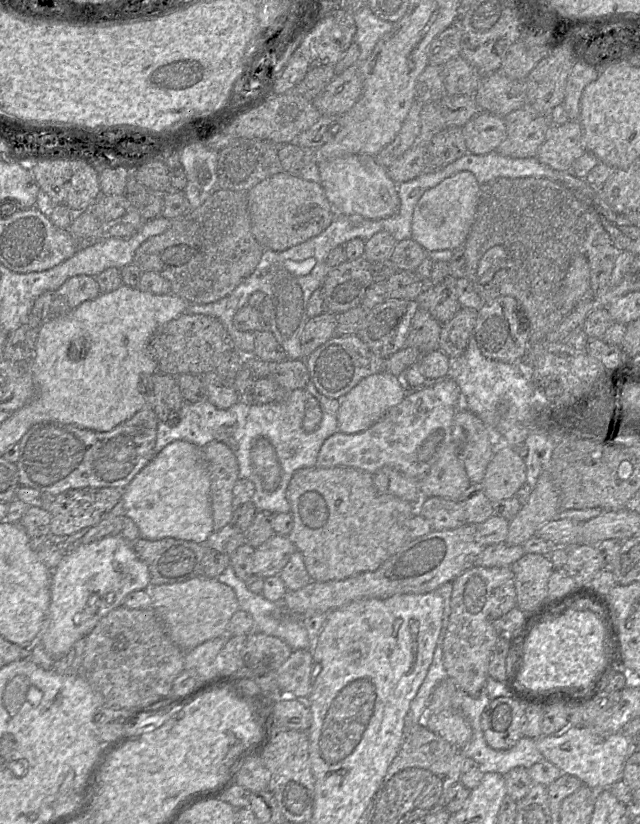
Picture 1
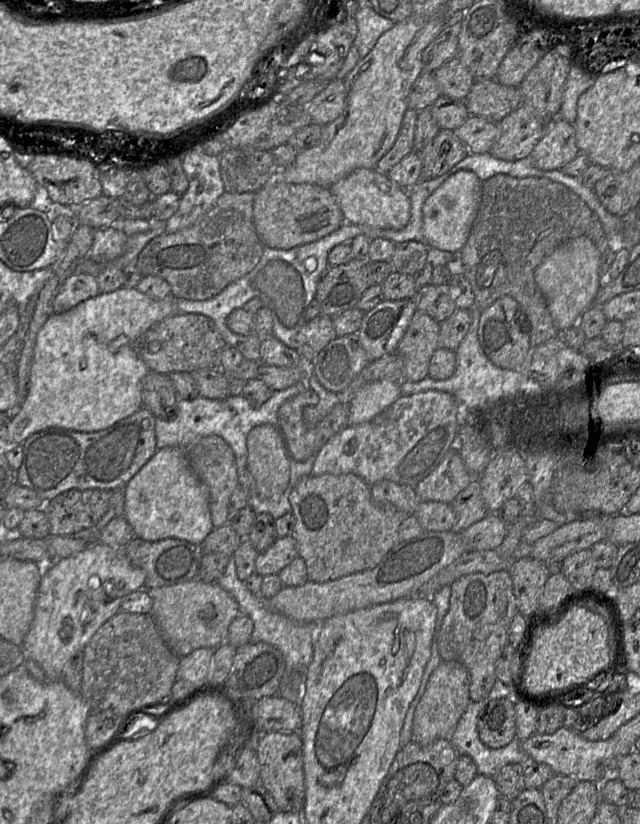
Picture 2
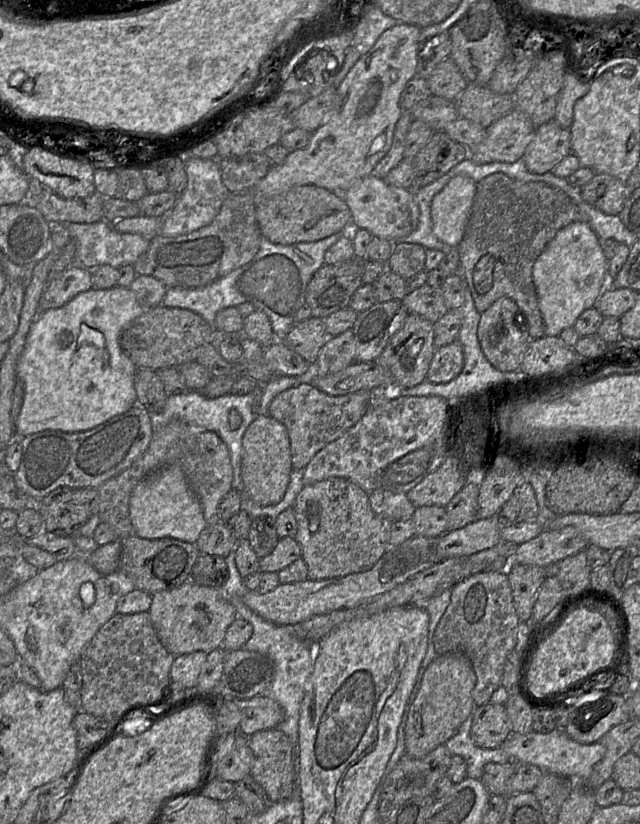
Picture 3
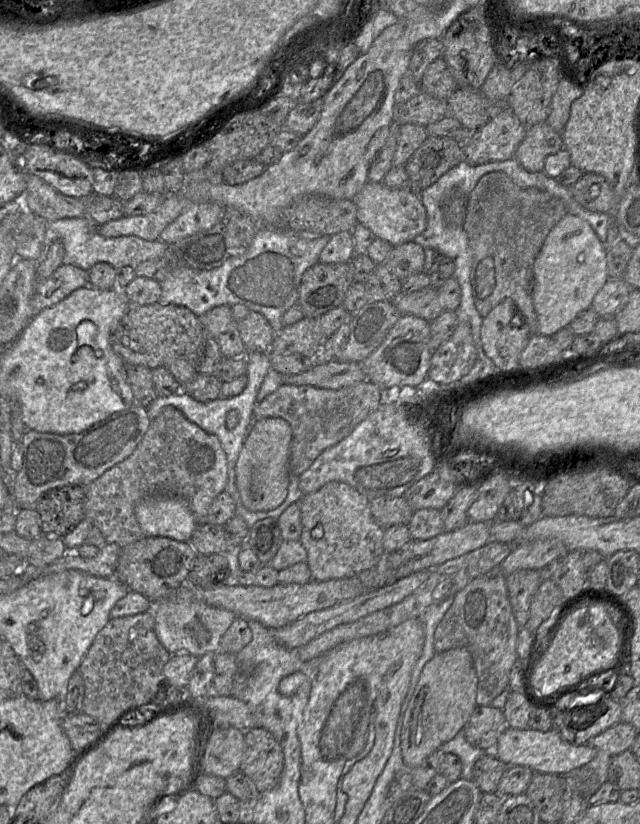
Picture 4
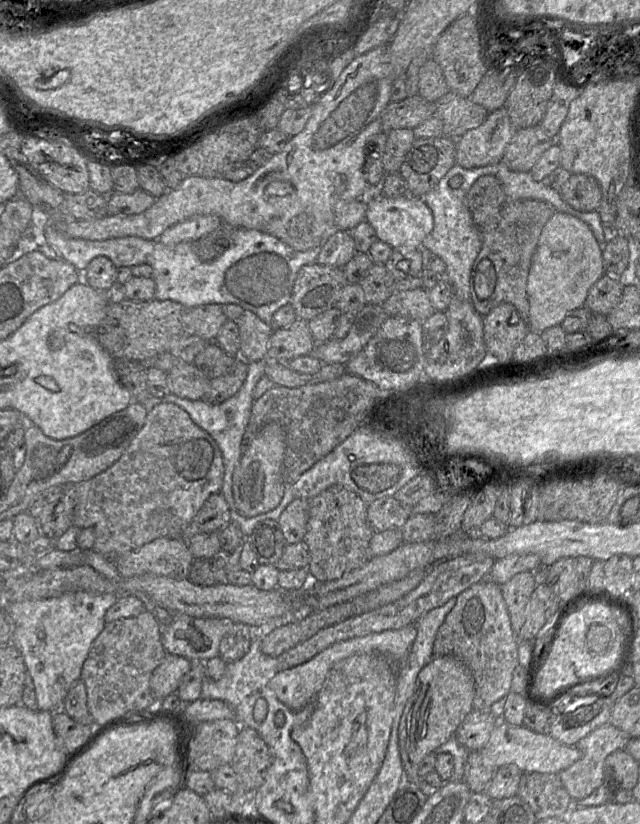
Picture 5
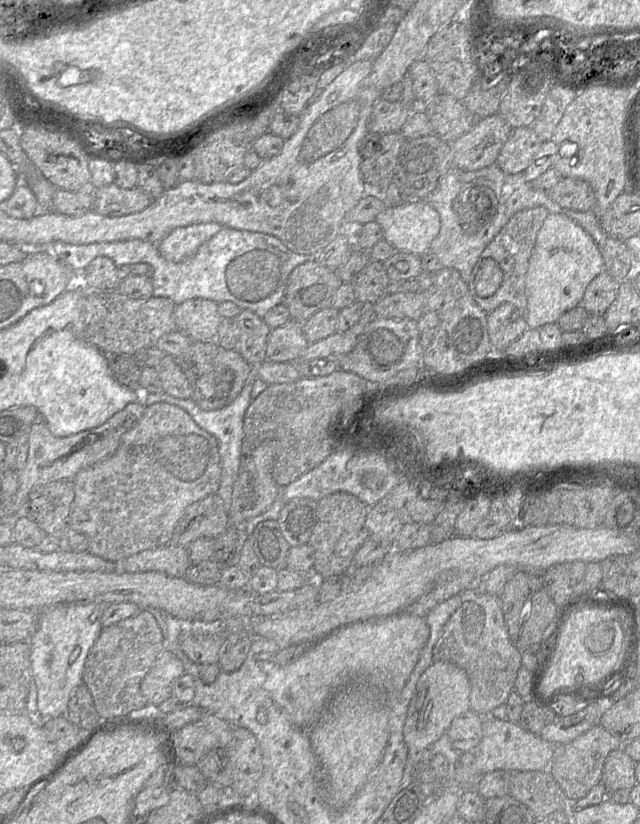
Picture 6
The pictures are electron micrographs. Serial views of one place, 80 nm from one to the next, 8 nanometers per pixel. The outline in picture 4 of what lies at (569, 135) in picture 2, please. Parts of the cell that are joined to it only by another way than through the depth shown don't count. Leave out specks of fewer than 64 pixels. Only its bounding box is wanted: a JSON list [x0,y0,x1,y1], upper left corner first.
[513,122,561,172]

